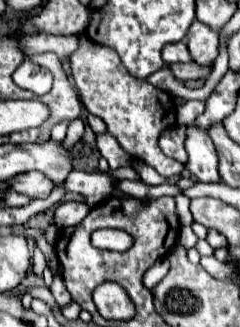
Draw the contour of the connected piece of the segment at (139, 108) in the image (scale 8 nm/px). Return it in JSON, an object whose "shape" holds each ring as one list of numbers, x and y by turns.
{"shape":[[80,35,78,51,72,53,70,64,84,107,88,113,104,119,108,131,118,139,126,153,154,167,166,179,182,173,184,165,166,157,158,147,160,133,176,123,176,105,170,101,168,93,150,85,146,79,134,79,112,49,94,43,86,35]]}

